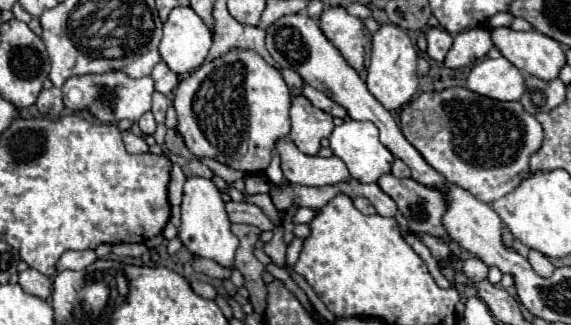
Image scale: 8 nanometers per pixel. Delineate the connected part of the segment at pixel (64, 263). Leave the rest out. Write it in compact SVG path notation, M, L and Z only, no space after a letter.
M67 251L57 261L57 271L63 271L63 269L75 269L75 271L79 271L79 269L85 269L87 265L91 265L95 261L97 261L95 251Z

